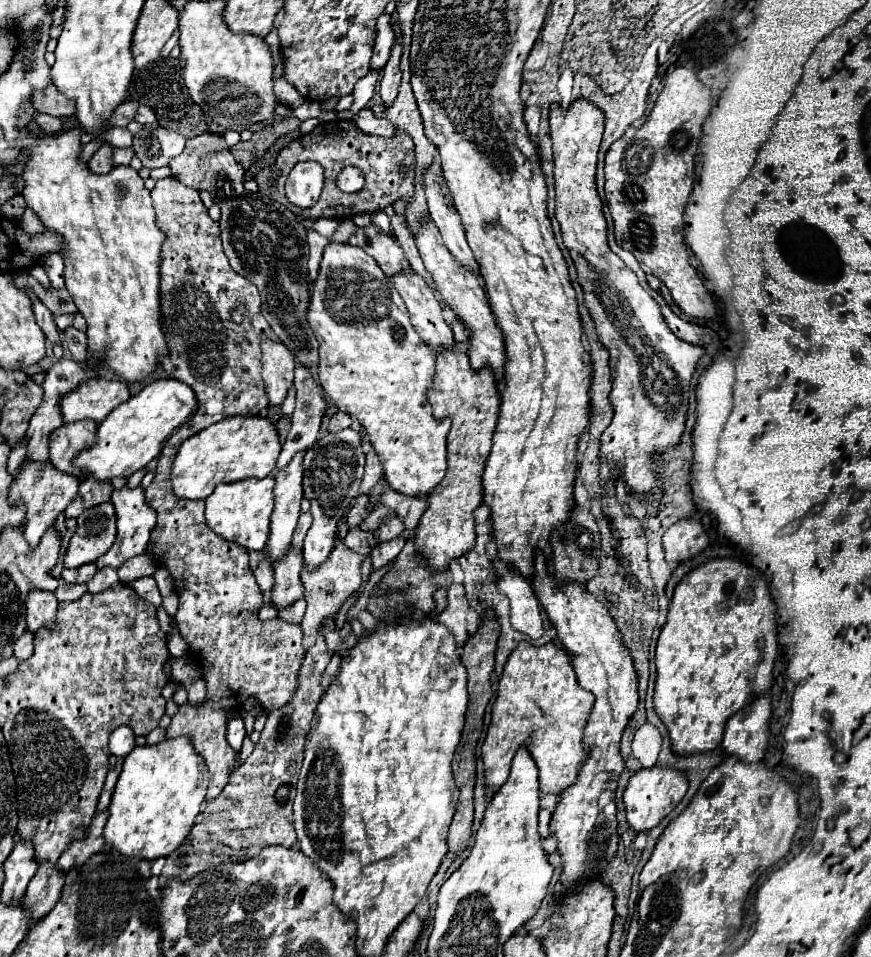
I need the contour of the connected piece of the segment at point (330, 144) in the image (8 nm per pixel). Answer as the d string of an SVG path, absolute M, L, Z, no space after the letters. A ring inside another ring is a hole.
M334 120L334 122L322 122L326 132L322 138L316 140L316 150L320 150L318 162L326 170L326 182L320 200L310 208L298 208L292 206L290 210L306 216L306 218L334 218L334 220L346 220L356 214L372 214L376 210L384 210L386 206L394 204L396 200L404 198L410 202L414 194L414 142L408 134L398 132L394 138L382 138L382 136L368 136L362 134L350 120ZM344 166L358 166L366 176L366 186L358 194L344 194L336 186L336 176Z

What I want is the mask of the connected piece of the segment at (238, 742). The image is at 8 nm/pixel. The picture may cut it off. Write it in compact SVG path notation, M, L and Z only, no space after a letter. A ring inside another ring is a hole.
M234 716L230 722L228 722L228 742L230 746L236 750L236 754L242 750L242 740L246 736L246 730L244 730L244 722L240 716Z

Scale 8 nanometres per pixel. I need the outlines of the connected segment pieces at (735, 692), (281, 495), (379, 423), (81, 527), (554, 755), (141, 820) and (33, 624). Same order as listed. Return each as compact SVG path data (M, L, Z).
M712 560L686 574L674 590L668 618L656 646L658 678L654 708L668 728L674 754L688 756L718 748L728 718L754 698L768 694L776 654L776 606L768 594L766 578L758 570L738 560Z
M306 450L294 454L294 458L288 462L288 466L274 472L276 506L272 512L270 540L268 540L268 546L264 548L270 554L272 562L282 558L286 554L286 550L290 548L292 532L294 532L298 516L300 516L300 502L302 502L302 492L304 492L302 490L304 454L306 454Z
M328 244L320 264L320 274L314 282L308 322L320 342L318 382L326 398L362 424L370 444L382 460L390 488L406 496L428 496L442 482L448 468L446 436L450 430L450 418L436 420L432 414L432 406L426 398L426 390L434 376L432 350L410 324L406 304L394 290L392 278L388 278L376 260L362 248L352 244Z
M104 502L100 506L94 506L90 510L84 510L82 516L78 516L78 528L70 538L68 550L66 550L66 560L64 566L66 568L78 568L82 564L90 564L96 562L104 552L110 550L110 546L116 540L116 514L114 514L114 506L110 502Z
M520 642L510 654L498 686L498 698L492 708L492 724L488 728L482 760L484 782L492 794L498 792L510 774L512 758L518 748L526 748L540 770L540 796L562 794L576 782L576 772L588 756L582 744L582 730L590 718L594 696L576 682L572 658L554 642L534 648Z
M166 738L154 746L136 746L122 766L116 790L110 802L110 818L104 838L124 856L142 856L156 860L172 854L190 834L196 816L206 802L208 768L194 750L192 738Z
M32 590L26 598L26 620L28 628L32 632L40 630L46 622L52 622L56 616L58 600L54 592L44 592L44 590Z

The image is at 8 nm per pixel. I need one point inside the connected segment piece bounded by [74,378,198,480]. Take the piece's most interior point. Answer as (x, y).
(132, 435)

